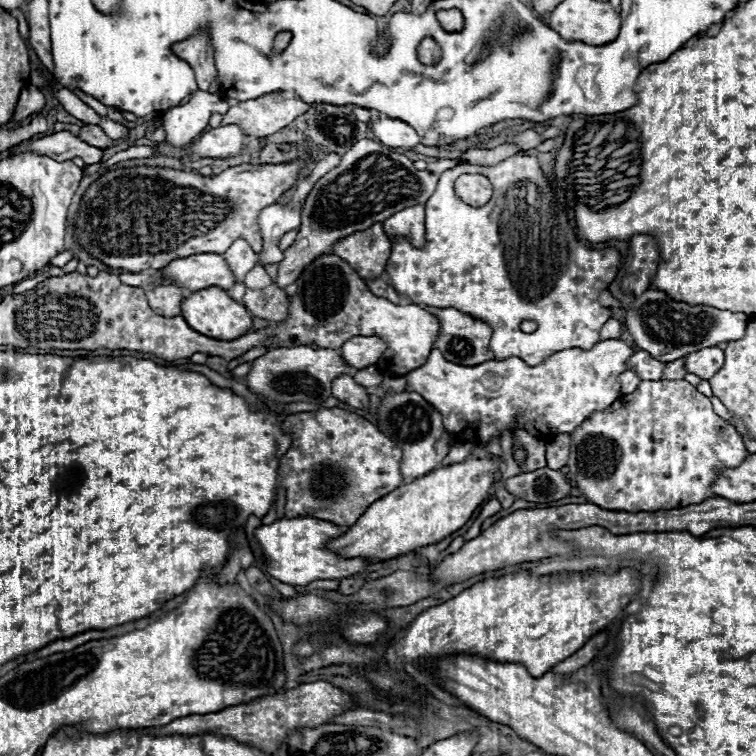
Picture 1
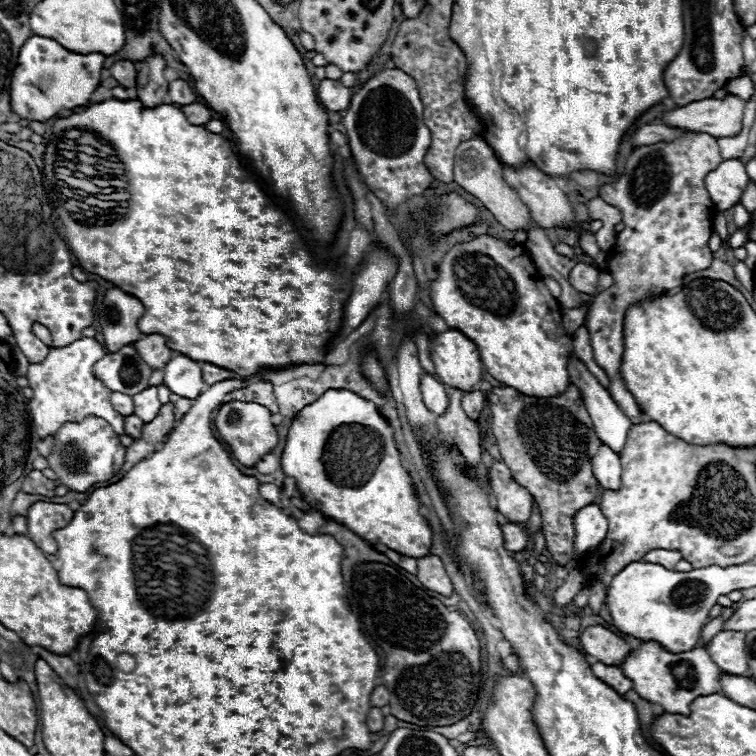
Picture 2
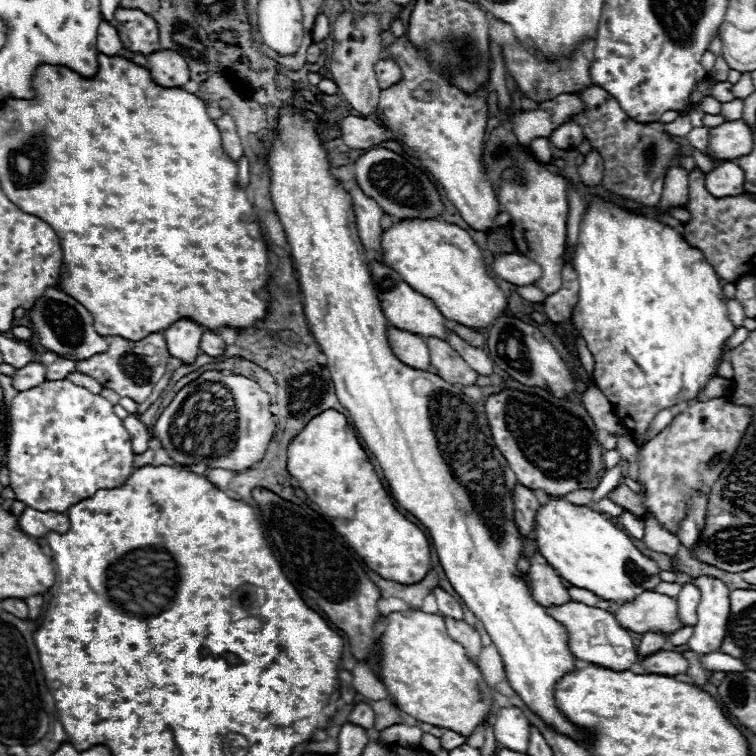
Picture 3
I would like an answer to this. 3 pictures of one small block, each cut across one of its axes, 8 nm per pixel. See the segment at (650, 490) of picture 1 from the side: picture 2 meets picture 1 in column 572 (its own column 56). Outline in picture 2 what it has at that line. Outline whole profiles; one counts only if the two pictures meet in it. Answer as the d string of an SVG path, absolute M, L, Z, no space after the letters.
M86 416L82 422L66 422L54 434L54 448L46 456L48 468L56 474L58 482L72 492L86 492L96 482L110 480L116 472L120 472L124 464L126 448L120 444L112 426L96 416Z

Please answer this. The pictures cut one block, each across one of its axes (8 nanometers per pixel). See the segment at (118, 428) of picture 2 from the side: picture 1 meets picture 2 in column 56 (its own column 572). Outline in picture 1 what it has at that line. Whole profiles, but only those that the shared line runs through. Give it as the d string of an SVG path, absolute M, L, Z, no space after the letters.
M600 340L588 350L568 348L568 350L554 352L552 356L548 356L536 366L526 364L524 360L516 356L508 360L498 360L498 362L490 360L478 366L458 366L444 360L444 356L438 350L432 350L428 360L420 368L404 376L406 378L404 392L416 392L424 400L428 400L428 404L432 404L442 414L446 432L462 442L472 444L470 456L476 456L476 452L484 456L492 456L490 452L484 450L484 446L490 440L500 438L508 430L510 432L526 430L538 440L550 440L552 436L558 436L558 434L570 434L572 428L584 422L592 412L600 408L608 408L608 404L614 404L618 400L618 390L620 390L618 376L624 370L628 370L626 364L632 354L634 354L634 348L622 340Z

